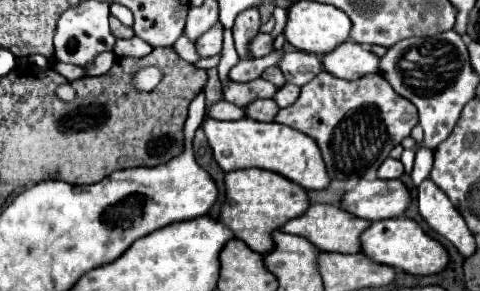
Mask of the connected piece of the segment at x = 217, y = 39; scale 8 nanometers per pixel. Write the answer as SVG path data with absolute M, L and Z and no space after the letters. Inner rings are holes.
M217 21L215 27L211 27L209 31L205 31L197 39L195 47L197 47L199 57L213 57L213 55L221 53L221 43L223 43L223 25Z

